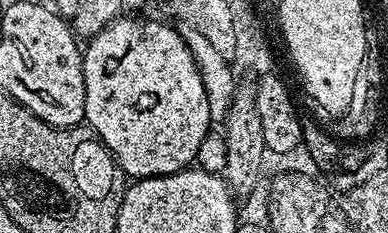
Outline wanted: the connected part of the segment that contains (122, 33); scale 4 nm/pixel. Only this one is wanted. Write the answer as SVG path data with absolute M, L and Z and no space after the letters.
M119 16L85 46L85 124L98 133L127 178L179 173L197 158L200 139L212 129L200 71L173 24L126 16Z

